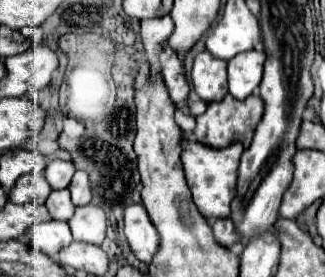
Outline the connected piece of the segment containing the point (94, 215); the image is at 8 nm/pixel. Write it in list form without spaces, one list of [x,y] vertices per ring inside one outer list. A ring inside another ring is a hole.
[[[83,205],[75,209],[75,215],[69,221],[69,227],[73,231],[73,239],[101,245],[105,239],[105,211],[101,211],[95,205]]]

